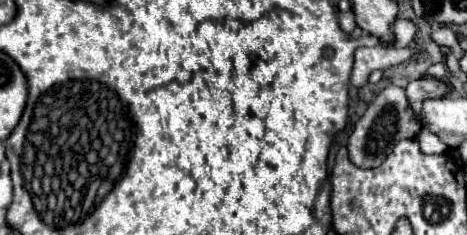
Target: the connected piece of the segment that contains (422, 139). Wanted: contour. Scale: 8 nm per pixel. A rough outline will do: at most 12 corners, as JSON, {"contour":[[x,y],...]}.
{"contour":[[430,131],[416,135],[422,153],[446,155],[450,147],[444,145]]}

